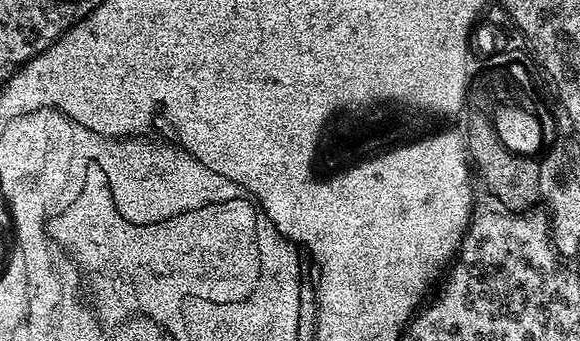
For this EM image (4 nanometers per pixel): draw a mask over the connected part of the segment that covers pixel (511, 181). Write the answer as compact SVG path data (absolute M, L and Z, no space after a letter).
M478 101L473 105L476 125L469 129L469 137L475 140L475 153L473 149L473 161L483 172L483 177L487 181L492 181L491 193L496 197L494 200L500 206L516 211L527 211L540 204L539 179L537 176L537 165L534 160L535 152L529 151L529 159L525 157L515 157L511 151L505 147L503 137L497 129L495 123L495 107L491 103L484 104Z

